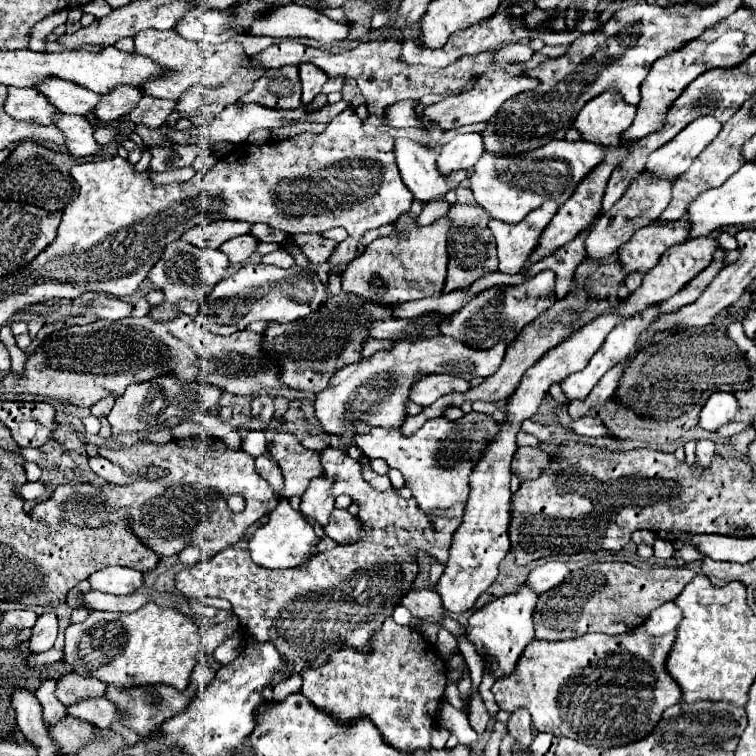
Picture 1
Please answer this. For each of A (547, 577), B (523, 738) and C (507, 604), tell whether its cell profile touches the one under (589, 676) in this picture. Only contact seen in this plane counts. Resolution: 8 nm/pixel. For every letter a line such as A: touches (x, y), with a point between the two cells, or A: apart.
A: apart
B: touches (528, 714)
C: touches (516, 661)

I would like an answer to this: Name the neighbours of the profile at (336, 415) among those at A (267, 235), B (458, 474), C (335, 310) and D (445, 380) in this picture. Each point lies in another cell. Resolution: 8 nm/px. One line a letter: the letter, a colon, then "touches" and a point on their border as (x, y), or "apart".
A: apart
B: touches (376, 427)
C: touches (332, 375)
D: touches (435, 374)

